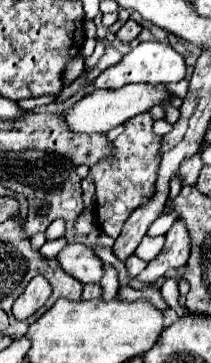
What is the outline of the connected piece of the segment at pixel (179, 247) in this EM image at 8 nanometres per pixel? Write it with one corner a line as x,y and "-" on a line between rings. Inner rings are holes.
175,220
175,224
169,230
167,242
159,256
147,264
147,268
137,276
143,282
155,282
159,276
163,276
171,268
179,268
189,260
191,254
191,236
183,220

